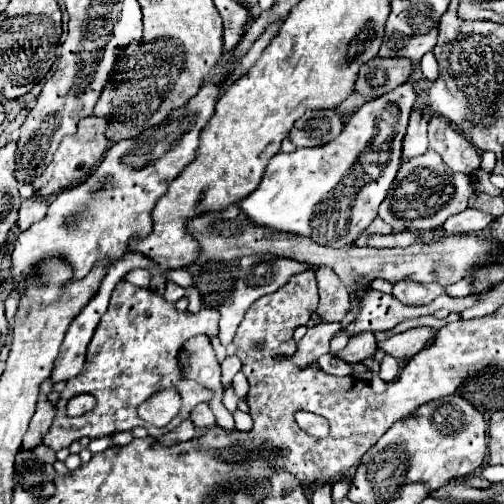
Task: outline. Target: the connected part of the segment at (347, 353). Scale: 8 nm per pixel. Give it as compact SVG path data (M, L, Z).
M365 331L365 333L353 335L353 337L349 339L347 347L337 353L337 357L343 359L345 363L357 363L357 361L365 361L365 359L373 357L375 351L377 351L375 333Z

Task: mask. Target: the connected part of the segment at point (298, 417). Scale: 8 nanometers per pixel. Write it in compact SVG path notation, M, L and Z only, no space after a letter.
M299 411L295 413L295 421L299 423L299 427L303 427L303 431L307 431L311 437L323 439L327 437L327 419L309 411Z

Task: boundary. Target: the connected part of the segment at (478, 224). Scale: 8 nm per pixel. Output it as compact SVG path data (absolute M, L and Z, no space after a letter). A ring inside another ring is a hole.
M465 209L459 215L449 217L443 223L443 231L447 235L457 235L457 233L477 233L487 229L493 223L491 215L485 215L483 211L477 209Z

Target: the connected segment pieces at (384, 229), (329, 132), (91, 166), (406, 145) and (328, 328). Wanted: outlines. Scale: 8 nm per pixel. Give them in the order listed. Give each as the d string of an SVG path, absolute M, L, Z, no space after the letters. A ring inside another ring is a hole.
M377 217L377 219L375 219L375 221L373 221L373 223L365 229L365 234L361 234L361 236L359 236L356 241L356 245L361 247L366 246L367 238L371 235L371 233L391 233L391 231L393 231L393 229L391 229L391 227L389 227L383 219L379 219L379 217Z
M333 109L309 111L291 129L289 141L295 147L317 147L333 141L343 129L339 115Z
M85 117L79 121L79 127L77 127L77 133L75 135L67 135L53 161L49 163L49 167L33 179L33 187L35 187L35 197L49 197L49 195L57 195L61 193L63 189L69 189L69 187L75 187L75 183L81 183L85 177L89 177L97 165L101 163L103 159L103 153L107 151L107 137L105 137L105 127L107 127L107 121L101 119L101 117Z
M413 111L409 117L409 127L403 137L403 147L401 147L401 163L421 157L427 151L427 119L423 117L421 111Z
M319 323L309 327L305 337L297 345L297 353L293 355L293 363L305 367L311 361L317 361L321 355L329 353L331 337L341 329L339 323Z

